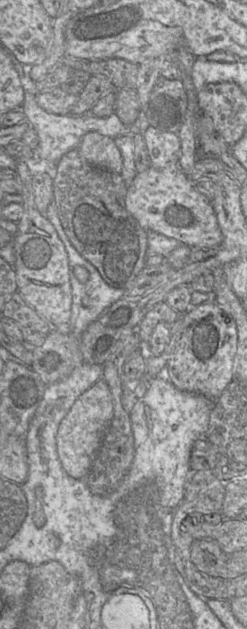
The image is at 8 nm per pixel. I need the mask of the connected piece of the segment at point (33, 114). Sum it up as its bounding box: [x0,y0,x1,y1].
[21,90,150,165]

